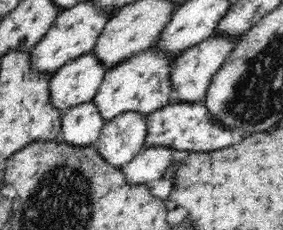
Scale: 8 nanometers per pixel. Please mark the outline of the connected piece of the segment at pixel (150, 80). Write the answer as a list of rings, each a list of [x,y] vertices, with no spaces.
[[[154,44],[109,68],[93,98],[105,122],[126,110],[137,110],[149,115],[171,103],[174,95],[171,72],[177,57],[173,53],[161,51]]]

